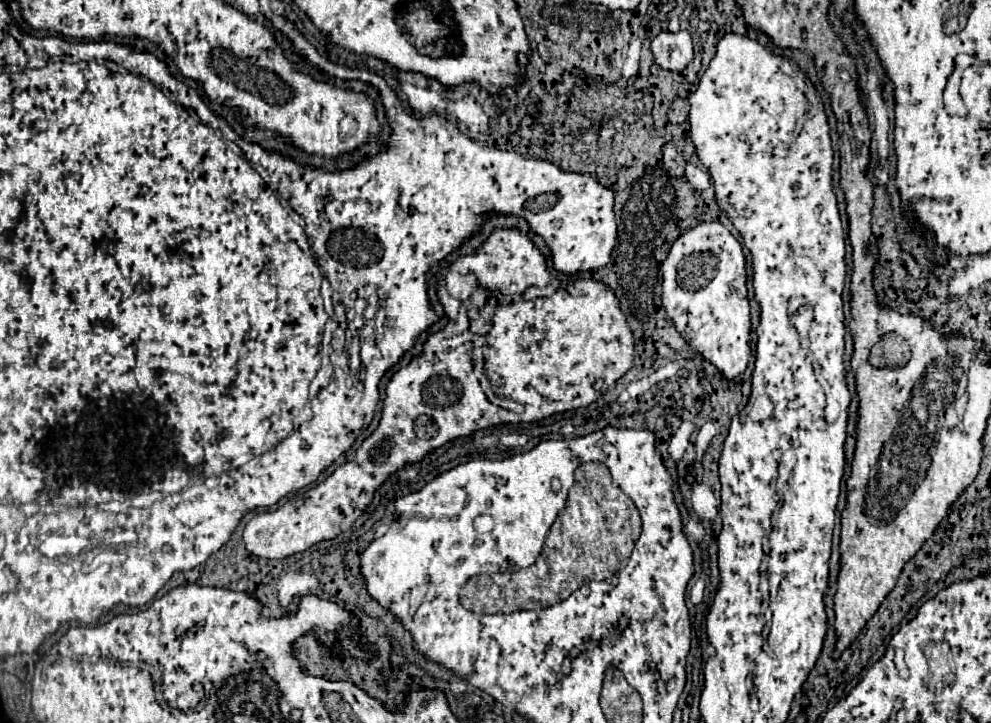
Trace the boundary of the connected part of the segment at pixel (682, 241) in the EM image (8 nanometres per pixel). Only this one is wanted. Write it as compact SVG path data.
M703 222L685 234L681 234L661 264L663 274L663 308L667 316L673 320L677 332L689 342L693 350L697 350L707 362L711 362L727 380L737 378L745 372L751 356L749 348L749 300L747 300L747 274L745 274L745 256L741 244L733 238L733 234L719 222Z

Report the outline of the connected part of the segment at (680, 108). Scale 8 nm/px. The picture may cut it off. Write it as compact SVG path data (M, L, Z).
M675 98L669 112L667 112L667 118L669 122L673 124L679 124L679 122L685 122L687 120L687 114L689 114L689 108L687 108L687 102L683 98Z

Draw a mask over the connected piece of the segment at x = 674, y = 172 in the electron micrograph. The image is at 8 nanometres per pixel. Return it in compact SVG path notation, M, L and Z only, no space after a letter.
M665 143L662 147L663 168L673 178L681 178L685 170L686 162L678 154L676 147L671 143Z

